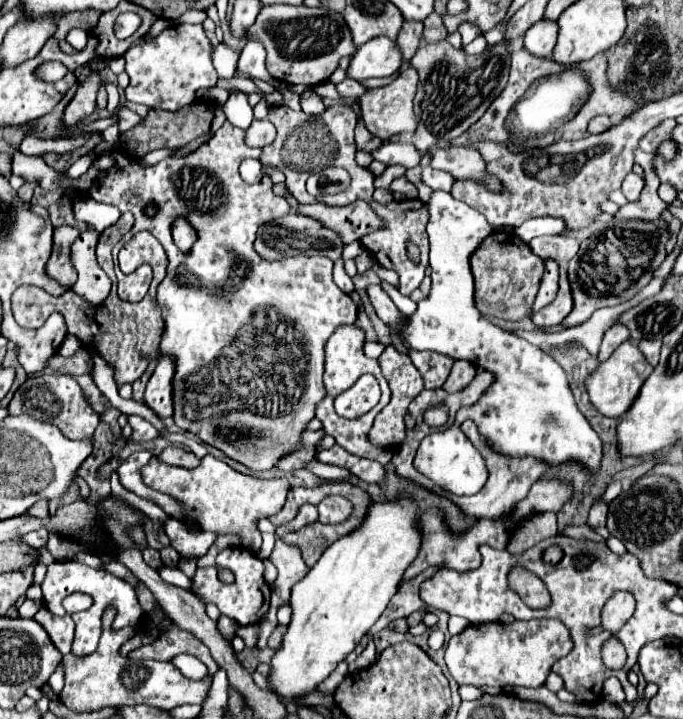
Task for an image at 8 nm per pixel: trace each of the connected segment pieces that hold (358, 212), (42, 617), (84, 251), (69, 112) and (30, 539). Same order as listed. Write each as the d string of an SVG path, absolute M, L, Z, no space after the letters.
M322 202L318 204L300 204L298 214L318 220L322 226L328 226L334 230L344 244L350 244L354 240L360 240L364 234L370 234L372 230L380 228L380 218L372 212L372 208L366 202L354 202L352 206L332 208Z
M44 606L36 612L34 620L44 626L44 630L50 634L52 642L62 654L68 654L72 650L72 638L74 638L74 622L70 616L56 618L50 610L44 610Z
M86 230L72 244L72 264L78 272L78 280L72 290L92 304L100 304L110 294L112 286L110 278L96 262L96 242L98 232Z
M92 72L84 84L78 84L78 92L74 94L74 98L68 102L68 106L64 108L62 114L62 124L64 128L76 128L78 124L82 124L84 118L92 116L96 106L96 90L100 86L100 78L96 72Z
M40 528L40 530L36 530L36 532L28 532L20 539L21 543L28 546L32 546L34 550L38 550L38 548L42 548L46 542L48 542L48 530L44 530L44 528Z

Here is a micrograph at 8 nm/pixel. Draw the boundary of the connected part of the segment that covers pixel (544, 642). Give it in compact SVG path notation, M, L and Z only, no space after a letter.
M514 620L512 624L488 622L470 624L460 634L452 636L446 646L444 660L448 672L458 682L458 686L524 686L538 688L546 682L554 662L564 658L572 650L572 640L566 626L560 620Z

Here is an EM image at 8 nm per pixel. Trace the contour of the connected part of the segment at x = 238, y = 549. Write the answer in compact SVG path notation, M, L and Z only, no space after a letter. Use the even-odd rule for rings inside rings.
M234 546L222 550L216 556L216 564L208 566L208 568L196 568L196 574L192 576L192 592L196 594L196 598L204 604L212 602L218 606L218 610L232 618L234 622L238 622L240 626L248 626L254 622L260 622L260 618L268 612L270 608L270 590L266 586L266 604L264 604L264 592L262 586L266 584L264 580L264 564L260 558L256 558L254 552L250 552L248 548L242 546ZM218 570L230 570L234 574L234 582L226 584L218 578Z

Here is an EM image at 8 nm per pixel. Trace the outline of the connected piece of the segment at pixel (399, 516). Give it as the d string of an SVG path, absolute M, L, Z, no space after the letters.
M400 498L398 502L374 502L362 526L352 534L336 540L332 546L328 546L320 560L310 568L310 572L298 584L292 586L292 618L284 634L282 646L276 650L270 662L268 690L278 694L284 702L294 702L300 696L314 692L318 684L322 684L336 670L336 666L350 652L354 652L362 636L380 618L390 598L396 594L404 570L416 558L418 546L422 542L420 532L416 530L416 510L418 506L410 498Z

